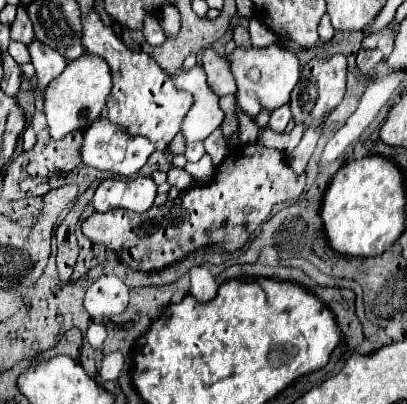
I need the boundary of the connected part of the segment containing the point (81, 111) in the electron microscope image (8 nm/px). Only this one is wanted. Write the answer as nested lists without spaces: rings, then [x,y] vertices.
[[[83,54],[69,62],[45,92],[45,114],[49,122],[49,134],[53,140],[61,140],[71,132],[83,132],[91,120],[99,120],[107,108],[107,96],[111,94],[109,66],[95,54]]]

